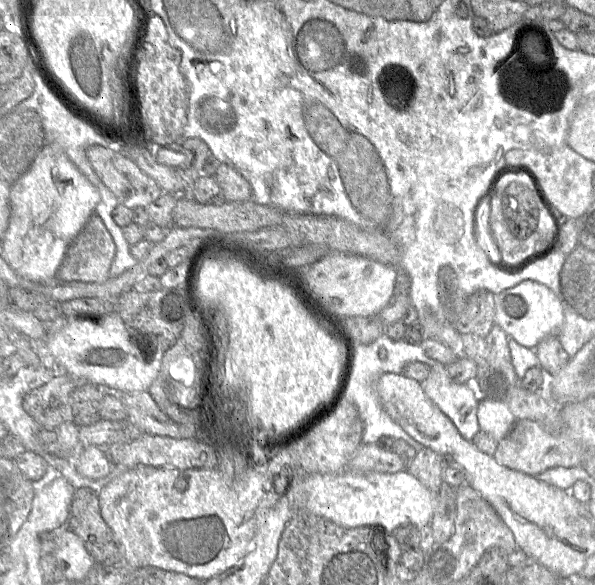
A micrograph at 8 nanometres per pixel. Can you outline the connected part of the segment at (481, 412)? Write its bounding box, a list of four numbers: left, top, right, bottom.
[477,398,516,442]

